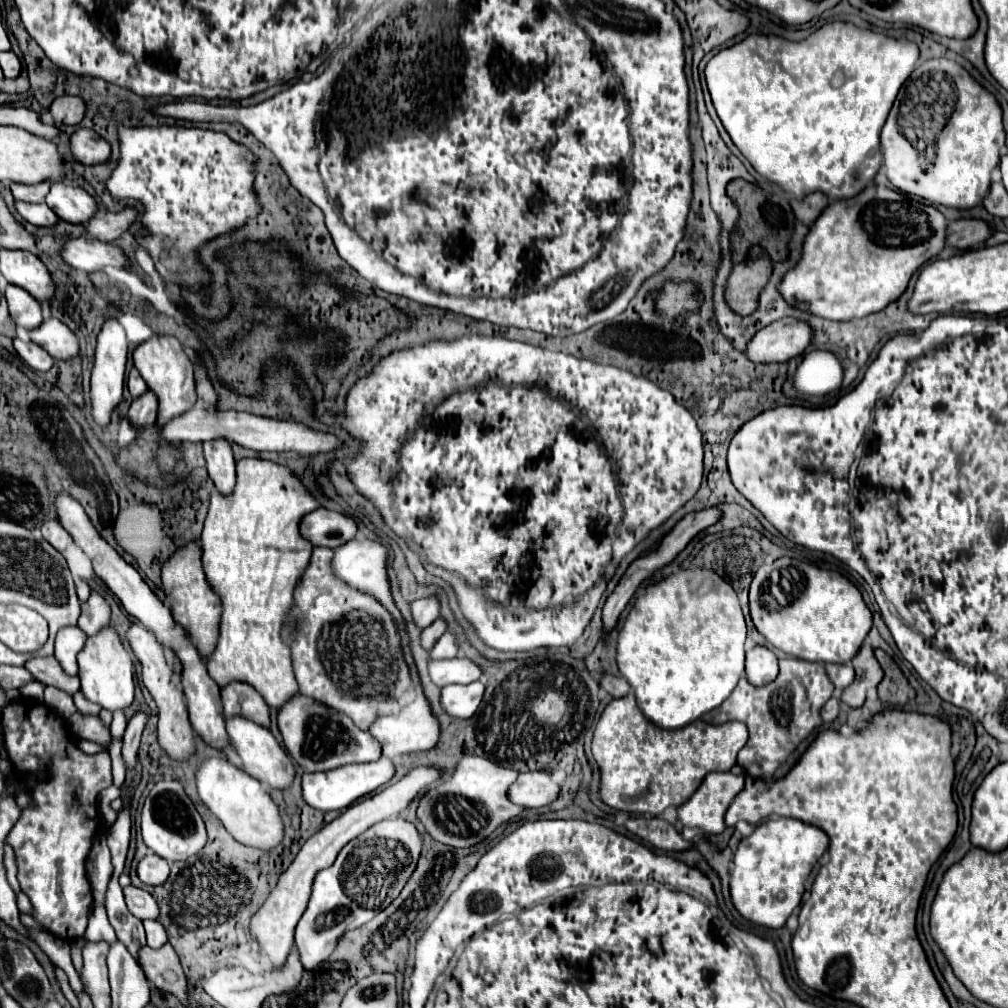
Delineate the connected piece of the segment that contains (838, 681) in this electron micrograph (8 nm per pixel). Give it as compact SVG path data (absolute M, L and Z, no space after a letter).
M826 664L826 674L828 674L828 678L832 680L838 696L842 694L842 690L844 690L846 686L850 686L850 684L854 682L854 668L852 668L852 664L846 664L846 666Z

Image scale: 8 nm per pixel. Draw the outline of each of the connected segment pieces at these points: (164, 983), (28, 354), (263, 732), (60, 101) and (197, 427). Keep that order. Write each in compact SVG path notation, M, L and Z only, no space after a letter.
M164 944L158 950L144 946L138 956L144 976L150 984L164 992L172 992L178 1000L186 1000L186 976L170 944Z
M14 338L14 350L16 354L32 368L32 370L40 370L40 372L46 372L52 368L54 364L54 358L50 358L50 354L46 354L46 350L38 348L34 342L30 340L20 340L20 338Z
M230 716L230 718L226 718L226 732L228 732L232 748L242 758L246 774L250 774L252 778L260 780L266 788L290 786L290 782L294 778L292 760L284 752L284 748L280 748L280 744L276 742L276 738L272 736L272 732L268 728L256 724L254 720L248 720L244 716Z
M76 96L56 98L50 106L50 114L56 124L78 124L84 116L84 102Z
M190 410L190 414L182 414L182 418L174 418L166 430L162 430L162 438L178 440L178 442L210 442L210 440L228 440L230 444L238 444L256 452L298 452L302 456L330 452L340 446L340 440L332 434L314 432L296 422L280 422L272 418L254 416L248 412L218 412L218 410Z

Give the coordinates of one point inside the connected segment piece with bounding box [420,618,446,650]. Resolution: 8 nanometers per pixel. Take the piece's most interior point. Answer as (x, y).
(428, 638)

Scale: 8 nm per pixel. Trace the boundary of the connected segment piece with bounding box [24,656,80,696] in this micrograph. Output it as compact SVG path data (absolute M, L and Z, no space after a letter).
M50 656L50 658L32 658L28 660L24 667L34 674L34 678L38 682L42 682L46 685L52 685L70 696L74 696L74 692L80 690L80 682L78 682L78 676L66 676L62 672L62 668L58 666L56 658Z

